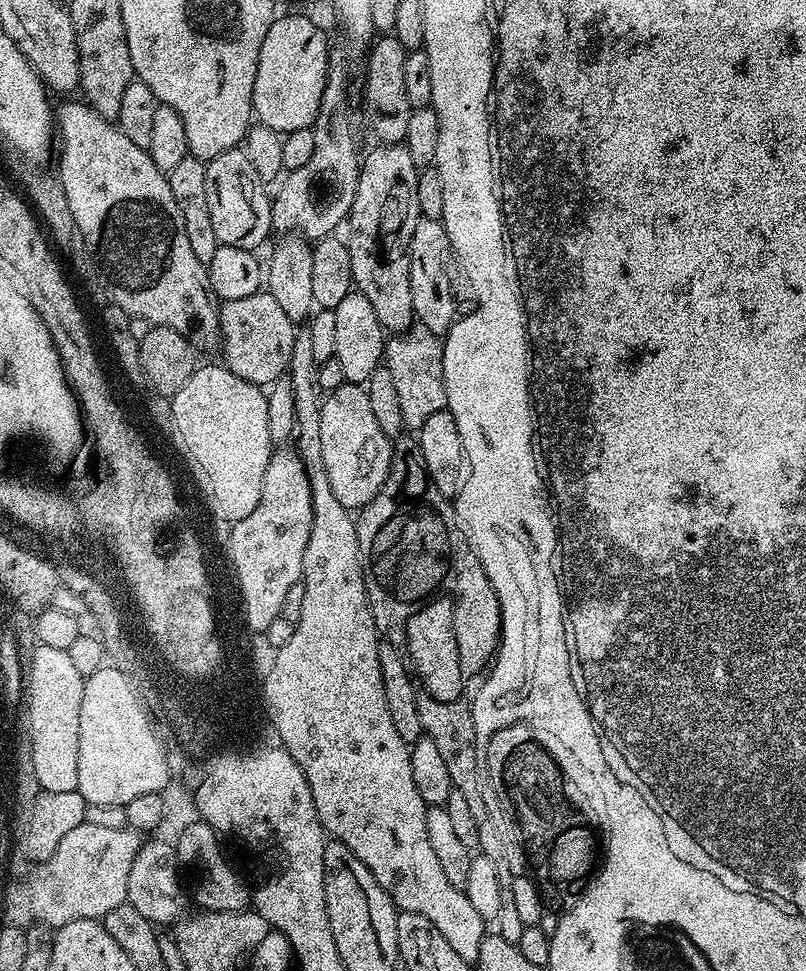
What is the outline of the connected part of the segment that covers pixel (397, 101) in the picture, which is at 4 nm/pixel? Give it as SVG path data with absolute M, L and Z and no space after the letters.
M384 34L379 38L373 39L370 47L367 49L366 57L368 61L364 64L364 112L368 115L368 124L372 127L372 132L377 136L381 145L385 144L403 144L406 138L406 125L410 123L410 114L412 107L406 98L406 86L404 84L404 66L409 49L398 42L394 34Z

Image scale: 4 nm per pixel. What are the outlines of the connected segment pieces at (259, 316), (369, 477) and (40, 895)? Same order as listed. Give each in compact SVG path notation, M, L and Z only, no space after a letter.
M266 290L250 294L250 298L234 298L220 305L220 348L224 352L223 367L251 384L271 386L287 373L294 354L297 325L274 302Z
M344 383L338 390L327 393L320 405L322 418L322 458L326 475L338 502L349 510L367 506L382 490L390 474L393 441L385 436L374 418L367 387Z
M91 822L74 826L74 830L58 842L58 850L44 861L46 867L35 883L36 910L56 929L79 920L100 920L110 914L114 906L127 901L130 866L134 866L142 836L127 826L119 827Z

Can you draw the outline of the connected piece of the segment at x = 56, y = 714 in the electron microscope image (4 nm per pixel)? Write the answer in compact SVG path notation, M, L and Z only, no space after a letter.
M40 644L34 650L33 660L28 668L32 679L26 683L26 693L32 702L33 743L36 743L34 753L34 769L41 789L45 792L54 790L76 791L78 786L78 730L82 718L82 694L84 693L85 676L78 674L77 668L70 662L70 654L62 650L54 650L54 646Z

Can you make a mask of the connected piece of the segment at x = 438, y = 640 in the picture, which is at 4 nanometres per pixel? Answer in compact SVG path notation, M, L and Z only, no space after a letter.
M449 597L431 599L418 608L407 622L406 652L423 691L440 703L459 701L464 690L464 675L458 659L457 639L453 628L453 606Z

